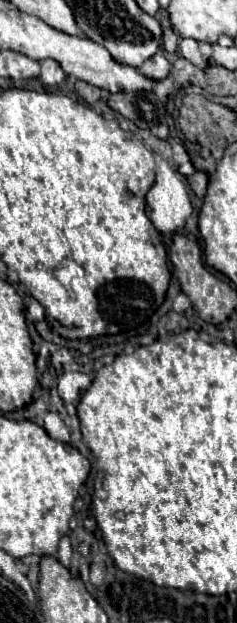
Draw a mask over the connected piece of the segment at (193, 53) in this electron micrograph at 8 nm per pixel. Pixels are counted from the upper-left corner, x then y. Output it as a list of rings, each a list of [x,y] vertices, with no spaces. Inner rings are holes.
[[[182,38],[180,40],[180,52],[186,60],[190,60],[192,64],[200,66],[200,68],[206,68],[206,60],[202,58],[200,50],[198,50],[198,44],[192,40],[192,38]]]

